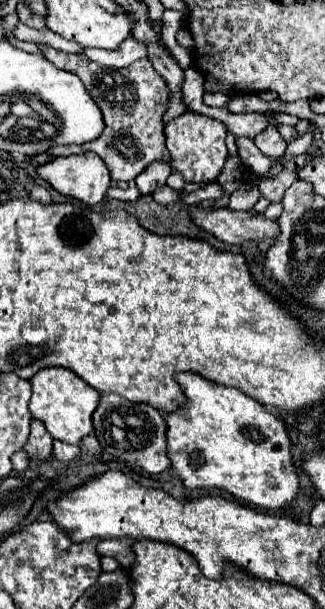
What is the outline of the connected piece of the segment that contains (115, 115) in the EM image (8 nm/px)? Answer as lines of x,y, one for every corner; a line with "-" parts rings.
40,45
40,49
52,65
70,71
82,79
92,99
98,103
106,123
106,129
98,139
84,145
56,145
50,147
48,153
72,155
72,153
94,151
104,159
112,179
116,181
134,181
142,173
142,169
150,167
156,161
172,165
172,159
164,145
164,113
170,103
170,89
166,81
154,71
148,59
138,59
124,69
112,69
112,67
96,65
88,61
84,55
64,53
50,45

